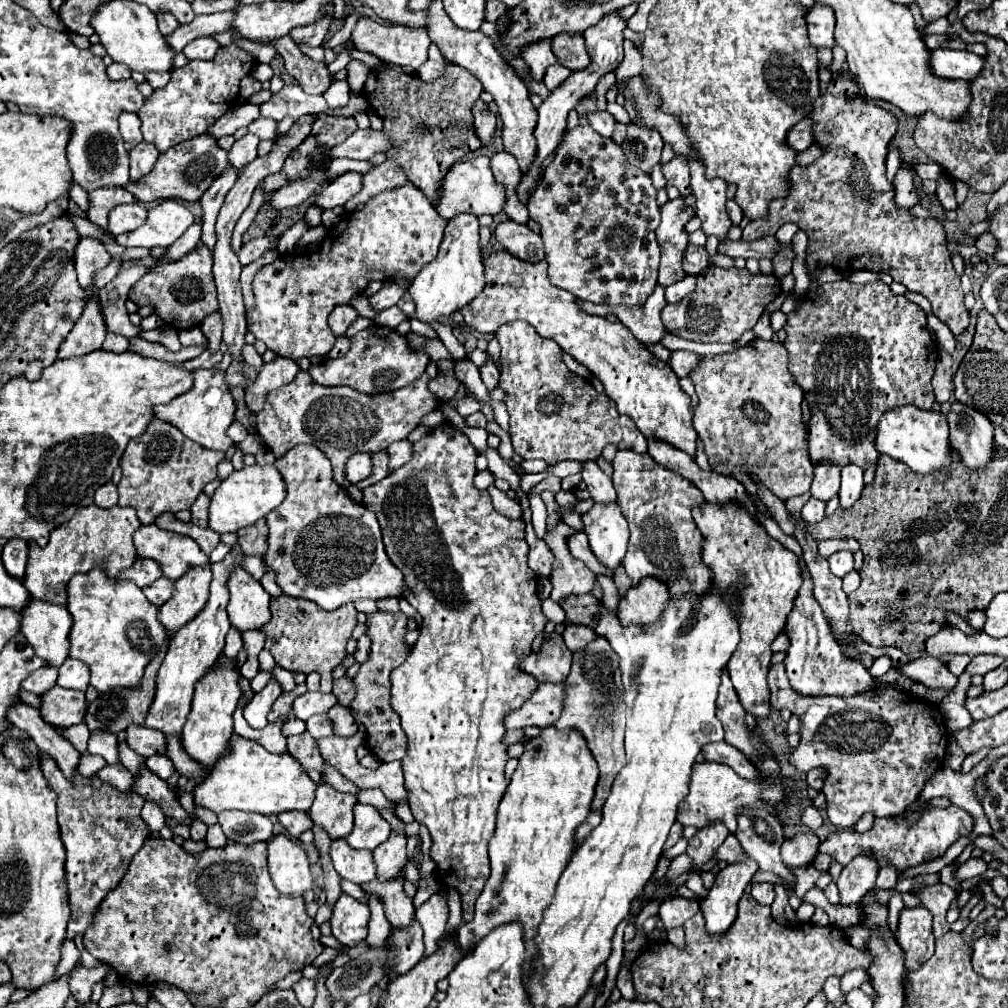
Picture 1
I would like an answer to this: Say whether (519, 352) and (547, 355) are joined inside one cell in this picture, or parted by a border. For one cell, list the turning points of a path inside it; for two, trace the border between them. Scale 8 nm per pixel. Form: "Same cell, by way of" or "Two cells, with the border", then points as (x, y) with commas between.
Same cell, by way of (533, 348)

